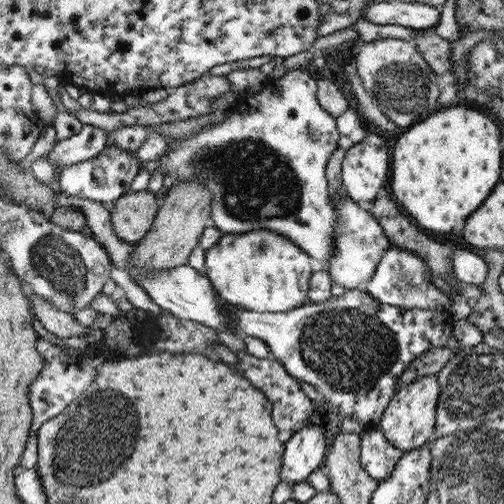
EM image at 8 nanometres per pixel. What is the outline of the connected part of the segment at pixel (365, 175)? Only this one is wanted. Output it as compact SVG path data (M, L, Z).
M366 130L361 142L352 145L341 164L343 189L352 201L374 201L378 190L386 184L390 156L386 142Z

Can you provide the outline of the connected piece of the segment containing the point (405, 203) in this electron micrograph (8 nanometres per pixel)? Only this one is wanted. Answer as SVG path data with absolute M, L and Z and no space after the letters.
M449 106L437 110L435 113L424 117L422 120L407 127L406 132L400 134L396 144L394 146L393 158L392 158L392 180L389 181L390 190L394 195L394 200L398 206L403 210L404 214L411 218L414 223L428 233L448 233L460 220L468 218L479 211L482 205L487 201L488 194L491 194L492 188L498 182L498 176L501 176L500 170L502 170L502 152L500 152L500 131L498 126L488 118L488 114L484 113L474 106Z

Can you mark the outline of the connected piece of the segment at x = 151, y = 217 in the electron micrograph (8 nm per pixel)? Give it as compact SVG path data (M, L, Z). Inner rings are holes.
M148 190L128 193L111 207L112 230L126 244L138 244L155 222L161 201Z

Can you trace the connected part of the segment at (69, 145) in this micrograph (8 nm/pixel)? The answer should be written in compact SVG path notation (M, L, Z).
M83 125L78 134L55 143L48 155L48 164L53 165L55 173L58 174L63 168L90 160L99 155L106 147L107 137L108 132L104 129Z

